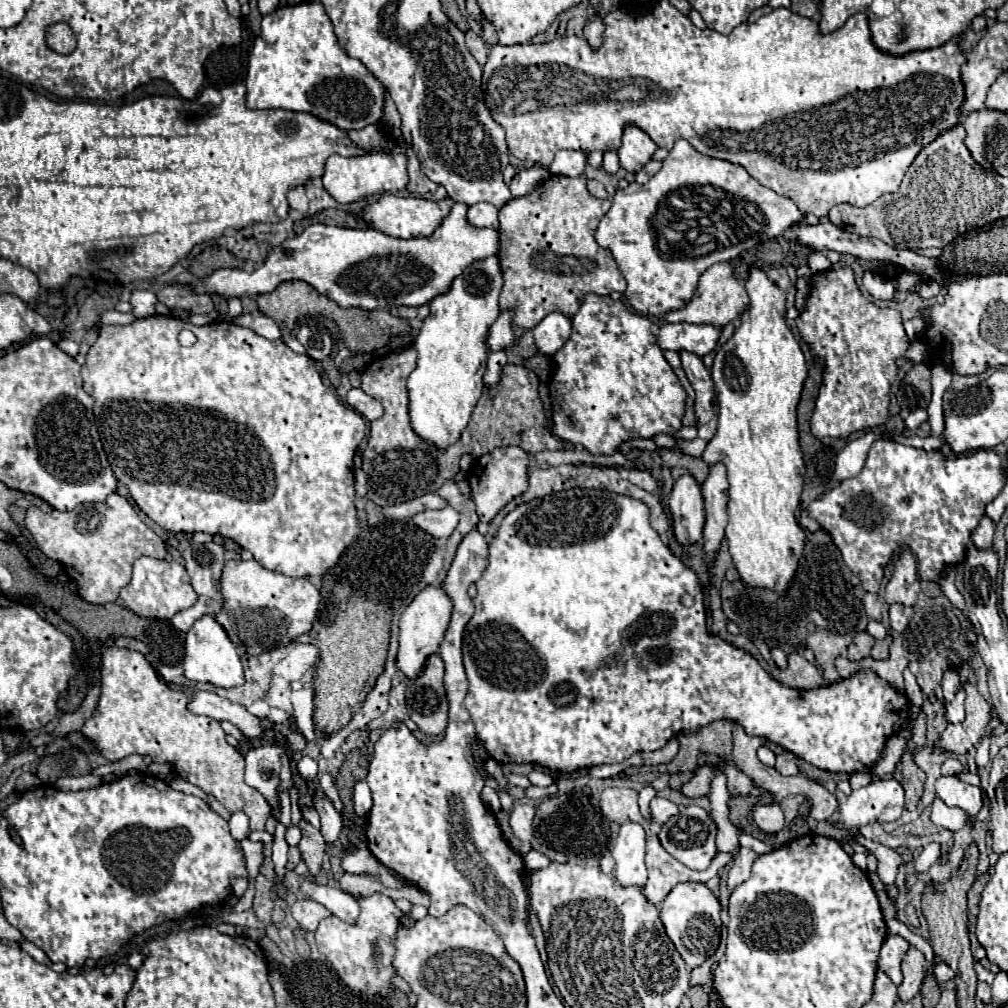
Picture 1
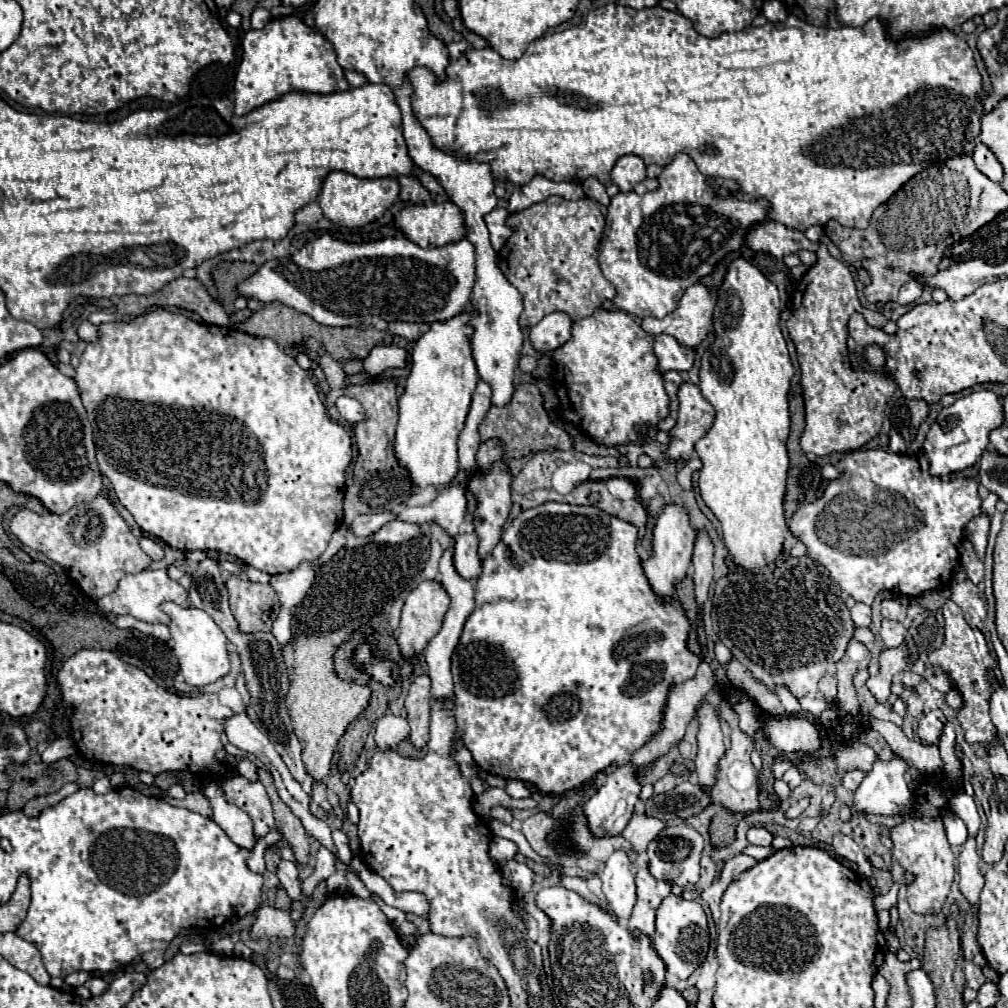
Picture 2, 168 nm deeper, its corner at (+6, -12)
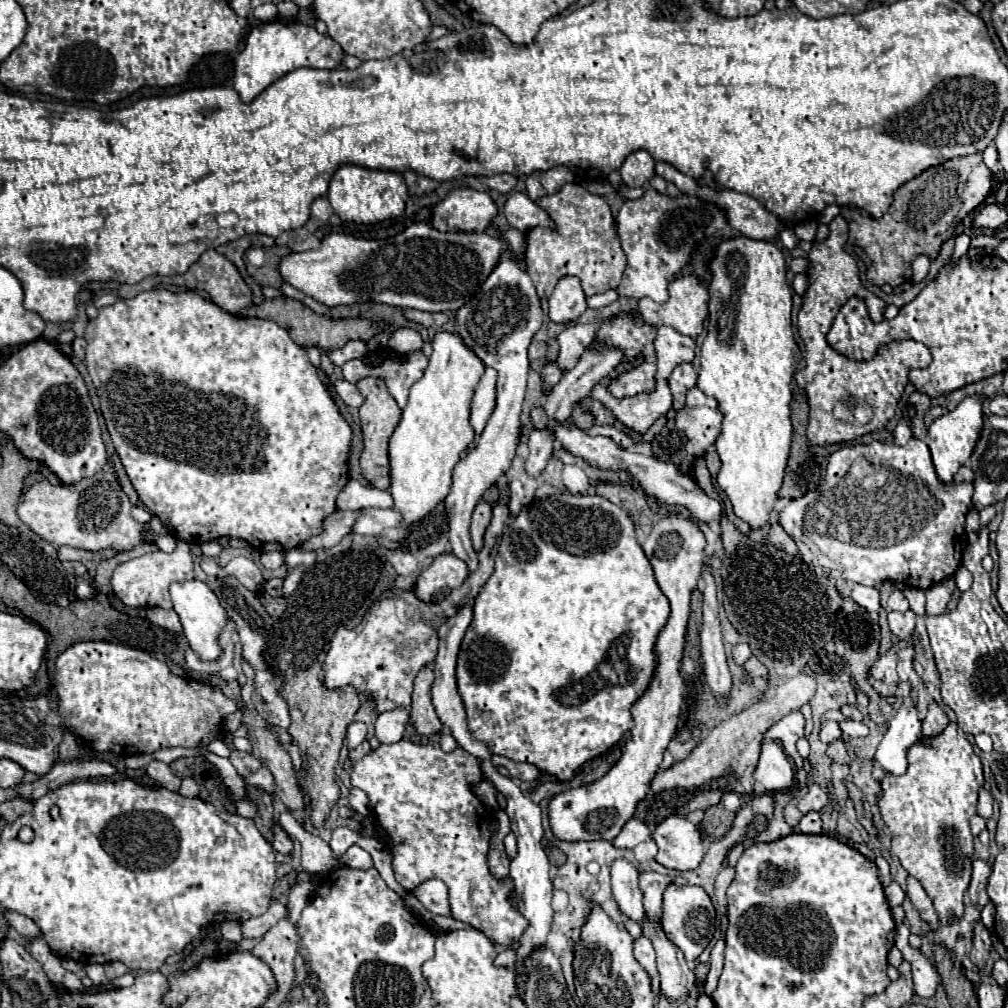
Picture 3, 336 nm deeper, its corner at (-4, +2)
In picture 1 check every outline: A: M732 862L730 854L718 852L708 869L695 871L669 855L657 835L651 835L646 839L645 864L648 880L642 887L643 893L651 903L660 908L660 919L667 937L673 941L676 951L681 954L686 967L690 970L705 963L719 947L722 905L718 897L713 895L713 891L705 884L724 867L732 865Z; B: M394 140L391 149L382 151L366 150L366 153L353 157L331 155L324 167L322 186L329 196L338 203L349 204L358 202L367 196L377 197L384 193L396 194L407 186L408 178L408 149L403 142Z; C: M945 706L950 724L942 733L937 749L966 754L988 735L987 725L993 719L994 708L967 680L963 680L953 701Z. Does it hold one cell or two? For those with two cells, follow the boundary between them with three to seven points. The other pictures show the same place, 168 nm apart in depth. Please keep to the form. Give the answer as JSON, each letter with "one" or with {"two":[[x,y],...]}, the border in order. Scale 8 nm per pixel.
{"A":{"two":[[704,884],[697,881],[679,882],[664,897],[659,906]]},"B":"one","C":{"two":[[967,682],[964,685],[964,718],[959,723],[950,724]]}}

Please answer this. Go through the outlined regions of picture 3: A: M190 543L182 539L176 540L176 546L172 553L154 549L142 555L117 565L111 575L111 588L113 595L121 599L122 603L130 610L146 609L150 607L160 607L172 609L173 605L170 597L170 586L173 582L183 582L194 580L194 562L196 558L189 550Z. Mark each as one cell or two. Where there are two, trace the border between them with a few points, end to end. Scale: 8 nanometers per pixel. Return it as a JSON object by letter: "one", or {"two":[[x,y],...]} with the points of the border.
{"A":"one"}

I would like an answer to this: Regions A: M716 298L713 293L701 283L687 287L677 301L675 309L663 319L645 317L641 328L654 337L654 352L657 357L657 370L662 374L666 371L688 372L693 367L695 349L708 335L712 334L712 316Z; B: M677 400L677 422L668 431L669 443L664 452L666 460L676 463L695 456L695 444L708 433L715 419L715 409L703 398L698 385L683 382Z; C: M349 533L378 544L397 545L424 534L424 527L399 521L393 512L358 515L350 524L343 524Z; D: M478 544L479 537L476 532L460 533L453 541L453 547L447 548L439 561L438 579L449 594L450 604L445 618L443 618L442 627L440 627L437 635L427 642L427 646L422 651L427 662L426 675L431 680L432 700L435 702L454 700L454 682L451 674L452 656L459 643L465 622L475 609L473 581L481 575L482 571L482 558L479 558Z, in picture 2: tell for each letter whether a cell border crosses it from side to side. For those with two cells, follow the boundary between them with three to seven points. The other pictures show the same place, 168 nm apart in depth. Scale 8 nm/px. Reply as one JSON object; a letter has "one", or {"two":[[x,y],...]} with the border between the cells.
{"A":{"two":[[654,338],[661,333],[670,334],[680,344],[694,350]]},"B":"one","C":{"two":[[395,519],[385,522],[369,539]]},"D":{"two":[[453,547],[454,568],[464,578],[472,581]]}}

